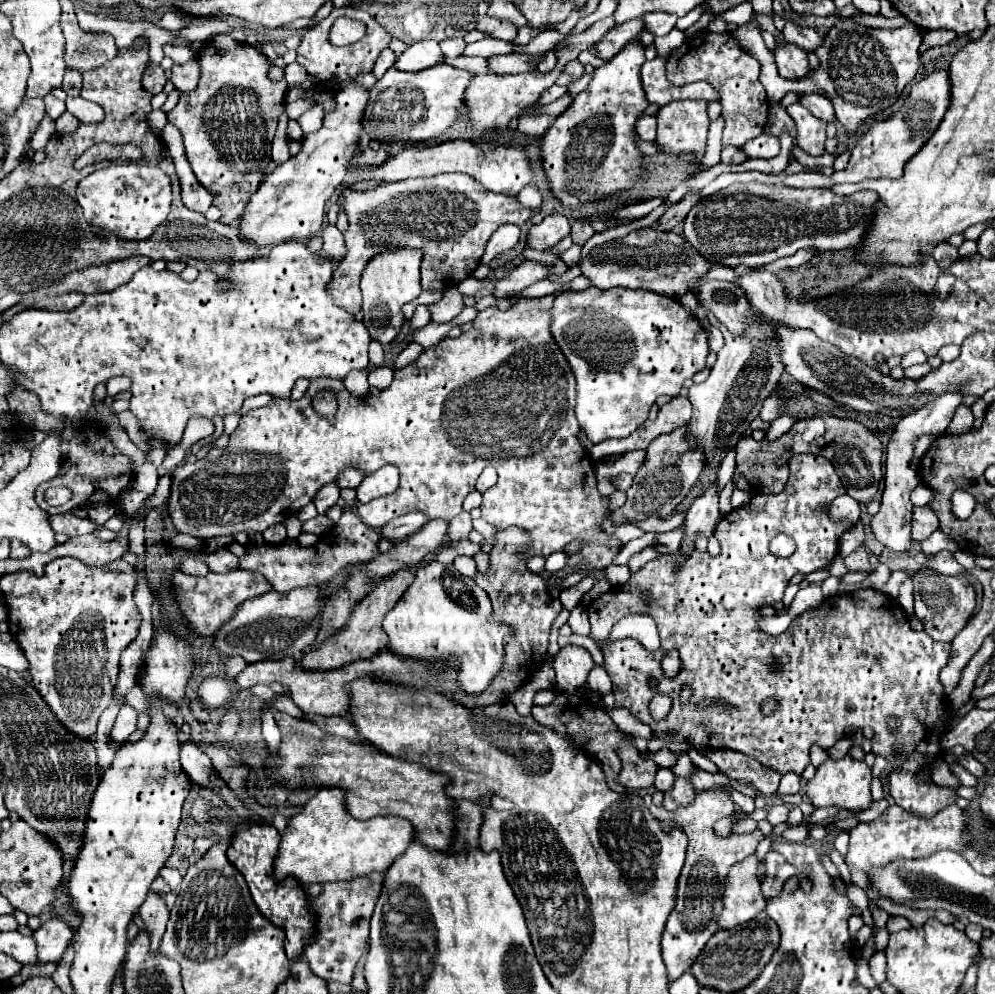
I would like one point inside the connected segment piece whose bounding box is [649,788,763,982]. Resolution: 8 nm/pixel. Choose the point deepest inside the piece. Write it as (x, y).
(693, 921)

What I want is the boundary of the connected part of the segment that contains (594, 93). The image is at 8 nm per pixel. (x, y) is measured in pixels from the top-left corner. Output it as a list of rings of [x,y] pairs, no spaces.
[[[641,40],[629,42],[617,56],[605,62],[601,68],[593,72],[593,78],[581,94],[573,98],[569,108],[553,122],[553,126],[543,136],[543,166],[547,170],[553,194],[565,204],[575,206],[577,202],[587,202],[593,198],[601,198],[603,194],[615,194],[619,190],[633,188],[633,180],[641,168],[643,154],[635,146],[635,122],[637,116],[649,106],[645,102],[645,94],[641,88],[639,70],[645,62],[645,46]]]

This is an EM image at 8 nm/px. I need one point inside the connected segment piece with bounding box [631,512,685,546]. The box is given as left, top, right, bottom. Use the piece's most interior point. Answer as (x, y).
(654, 526)

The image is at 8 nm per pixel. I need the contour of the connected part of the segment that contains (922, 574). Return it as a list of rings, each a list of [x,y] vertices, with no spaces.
[[[919,570],[913,576],[913,594],[915,594],[915,616],[923,622],[925,632],[939,642],[951,642],[961,628],[969,622],[975,610],[975,590],[965,576],[943,576],[929,570]]]

